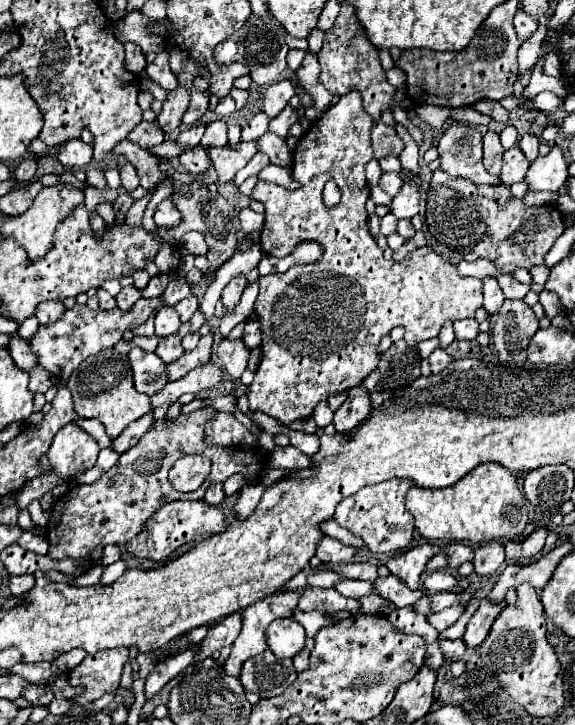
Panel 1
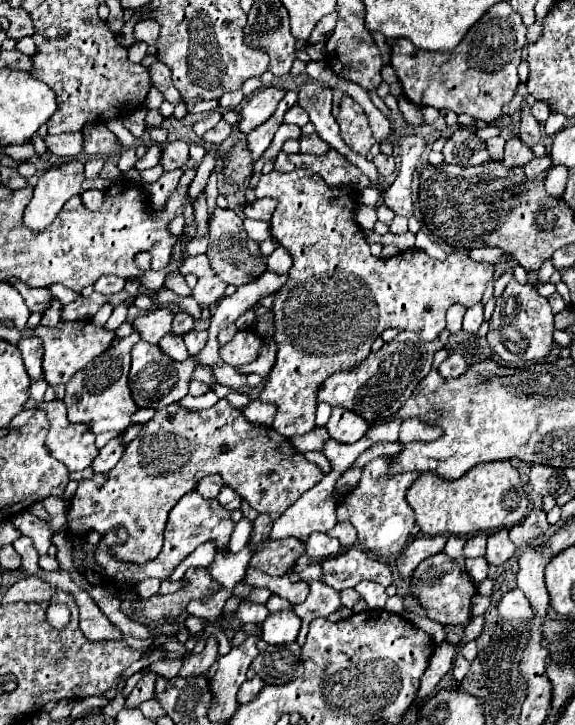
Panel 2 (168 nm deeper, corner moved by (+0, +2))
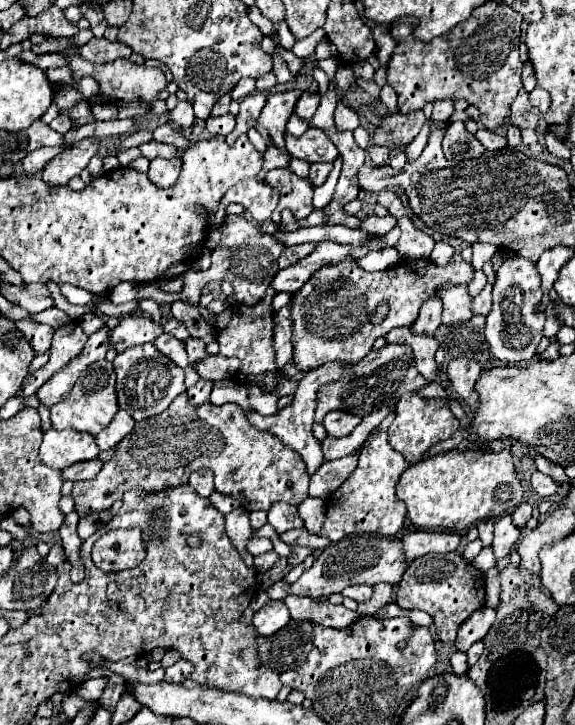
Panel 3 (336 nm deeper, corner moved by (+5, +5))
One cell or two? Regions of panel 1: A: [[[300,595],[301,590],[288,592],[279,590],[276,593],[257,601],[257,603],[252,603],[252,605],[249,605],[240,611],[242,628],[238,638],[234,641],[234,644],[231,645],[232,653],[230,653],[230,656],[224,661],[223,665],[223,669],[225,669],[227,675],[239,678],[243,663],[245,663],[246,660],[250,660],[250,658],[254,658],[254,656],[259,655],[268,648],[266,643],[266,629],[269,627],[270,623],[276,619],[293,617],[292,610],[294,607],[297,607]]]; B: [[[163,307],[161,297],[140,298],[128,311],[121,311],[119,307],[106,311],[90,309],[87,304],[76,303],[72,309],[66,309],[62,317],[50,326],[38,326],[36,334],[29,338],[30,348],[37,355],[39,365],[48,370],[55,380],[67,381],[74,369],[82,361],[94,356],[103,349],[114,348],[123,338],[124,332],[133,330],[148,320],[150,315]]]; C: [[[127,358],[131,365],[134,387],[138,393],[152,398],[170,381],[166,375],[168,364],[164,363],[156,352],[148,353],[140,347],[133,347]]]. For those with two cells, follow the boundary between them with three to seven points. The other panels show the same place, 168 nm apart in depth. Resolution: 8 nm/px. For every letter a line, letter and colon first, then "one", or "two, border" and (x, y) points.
A: one
B: one
C: one

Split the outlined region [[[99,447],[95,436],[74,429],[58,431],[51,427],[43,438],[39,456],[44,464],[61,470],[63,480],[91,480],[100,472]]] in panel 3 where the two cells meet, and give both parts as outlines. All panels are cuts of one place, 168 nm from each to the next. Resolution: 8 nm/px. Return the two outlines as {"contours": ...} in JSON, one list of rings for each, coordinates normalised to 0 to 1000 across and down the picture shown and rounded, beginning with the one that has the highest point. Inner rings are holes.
{"contours":[[[[89,589],[75,604],[68,629],[77,640],[110,648],[130,637],[162,636],[170,632],[165,601],[129,592],[101,594]]],[[[169,632],[162,636],[130,637],[130,640],[110,646],[106,652],[111,663],[136,665],[158,662],[174,651],[177,643],[179,637]]]]}

